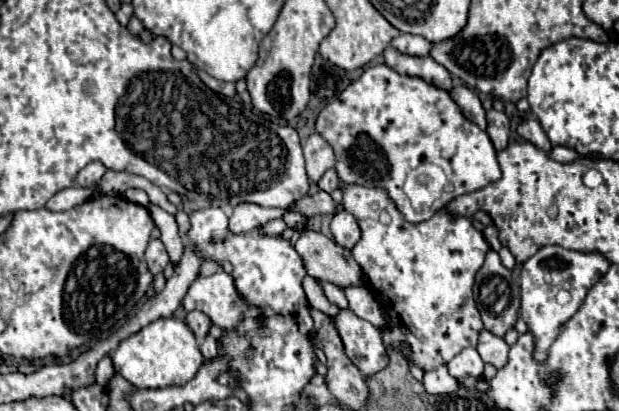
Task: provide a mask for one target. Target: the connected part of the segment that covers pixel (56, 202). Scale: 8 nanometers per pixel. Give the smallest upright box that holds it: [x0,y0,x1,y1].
[46,186,96,212]

